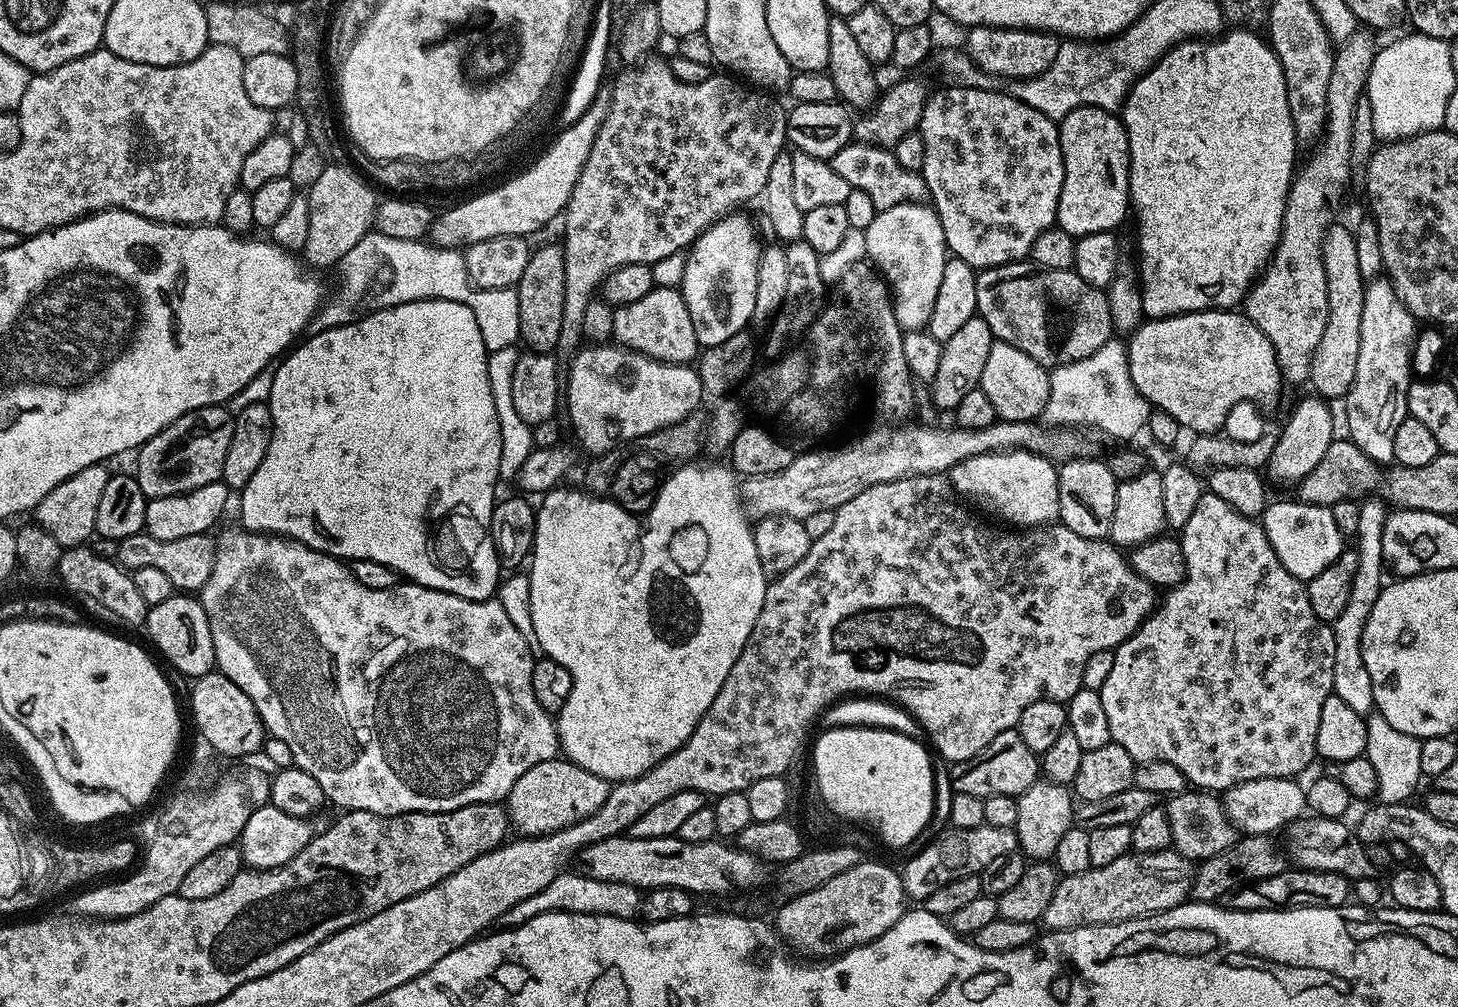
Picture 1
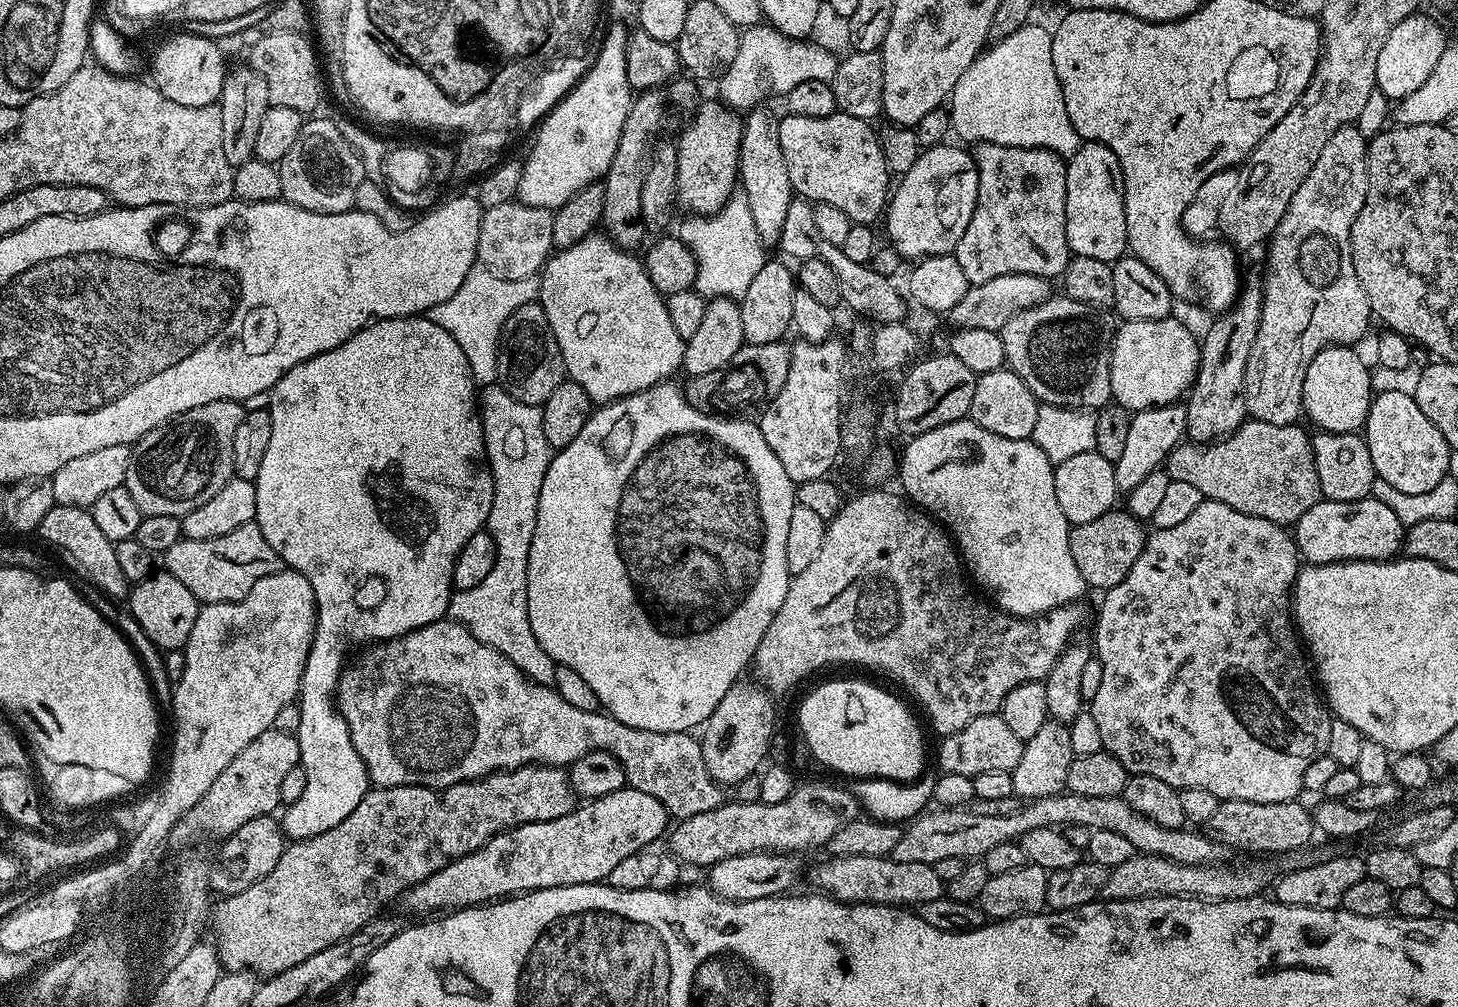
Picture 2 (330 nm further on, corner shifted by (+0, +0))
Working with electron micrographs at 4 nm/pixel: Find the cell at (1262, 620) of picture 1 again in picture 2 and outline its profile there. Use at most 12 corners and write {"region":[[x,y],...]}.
{"region":[[1204,499],[1103,593],[1131,775],[1304,792],[1333,717],[1281,525]]}

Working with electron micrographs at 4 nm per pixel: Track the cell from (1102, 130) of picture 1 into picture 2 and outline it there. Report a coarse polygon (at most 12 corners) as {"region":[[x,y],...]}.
{"region":[[1114,150],[1067,157],[1066,242],[1112,264],[1128,252]]}

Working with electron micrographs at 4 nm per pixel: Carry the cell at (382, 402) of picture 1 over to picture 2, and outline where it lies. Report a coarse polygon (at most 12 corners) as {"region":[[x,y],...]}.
{"region":[[427,315],[274,385],[254,523],[316,599],[289,841],[370,787],[334,699],[448,616],[494,498]]}

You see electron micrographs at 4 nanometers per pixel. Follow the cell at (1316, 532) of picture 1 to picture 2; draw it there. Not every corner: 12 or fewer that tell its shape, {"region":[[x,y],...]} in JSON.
{"region":[[1375,496],[1320,499],[1294,525],[1309,564],[1390,560],[1406,526]]}

